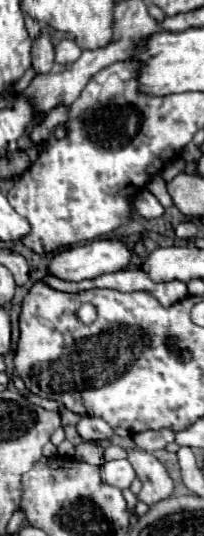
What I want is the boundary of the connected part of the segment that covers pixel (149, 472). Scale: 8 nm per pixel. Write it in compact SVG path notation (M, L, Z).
M129 449L127 461L133 465L137 479L143 483L143 487L137 495L139 501L153 505L153 503L171 495L173 481L169 477L167 469L163 467L163 463L155 455L151 455L143 449Z

